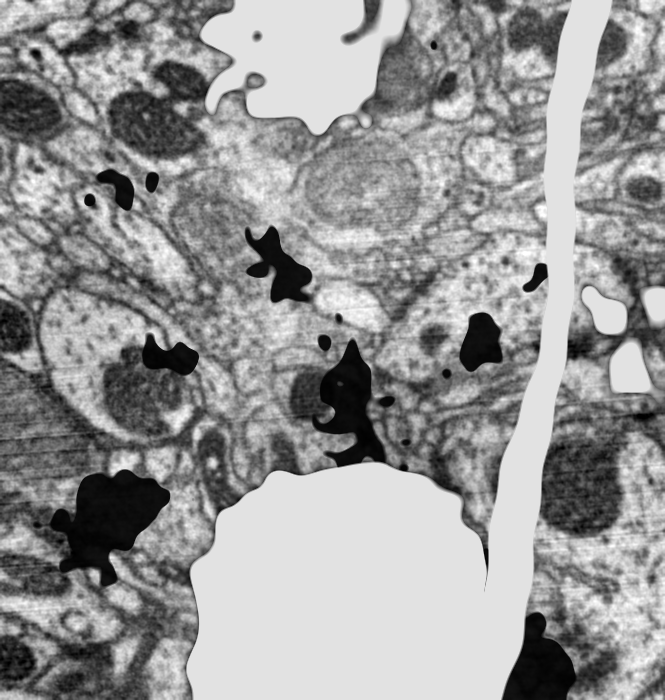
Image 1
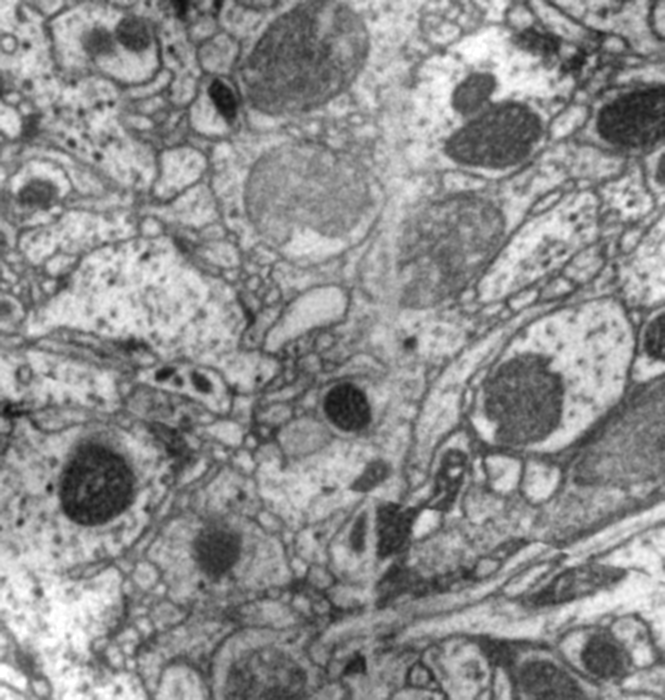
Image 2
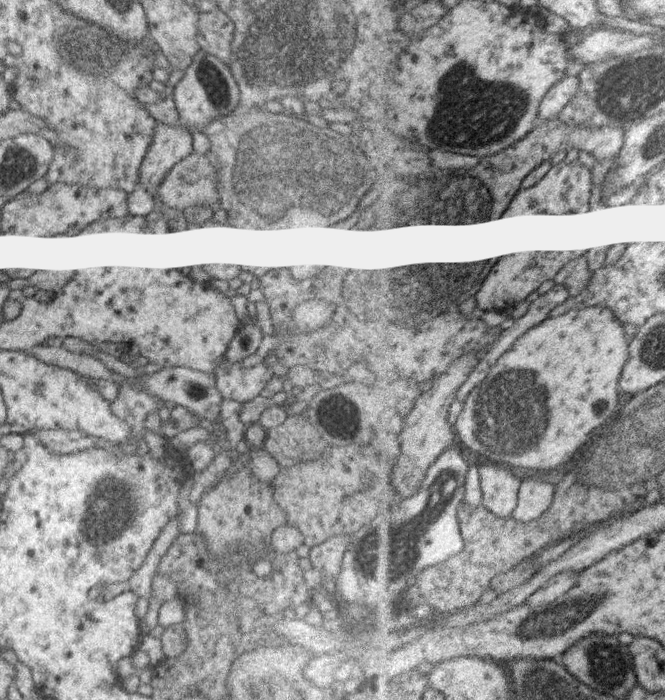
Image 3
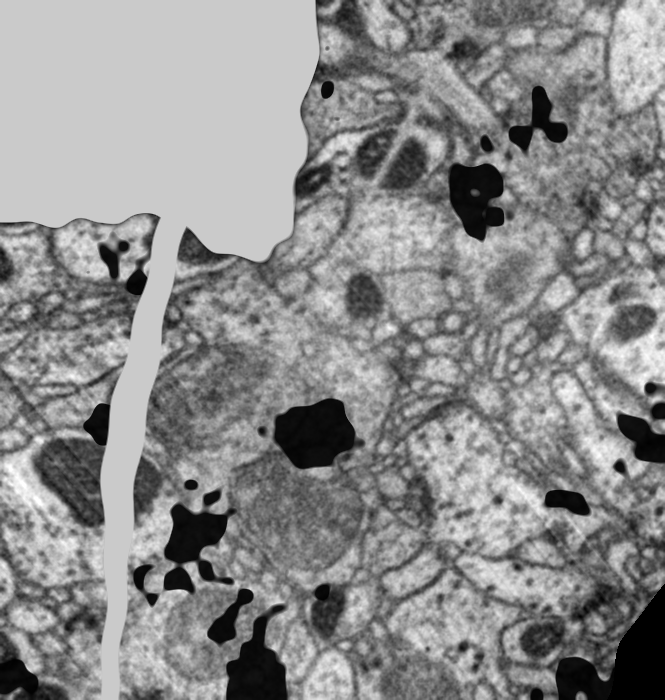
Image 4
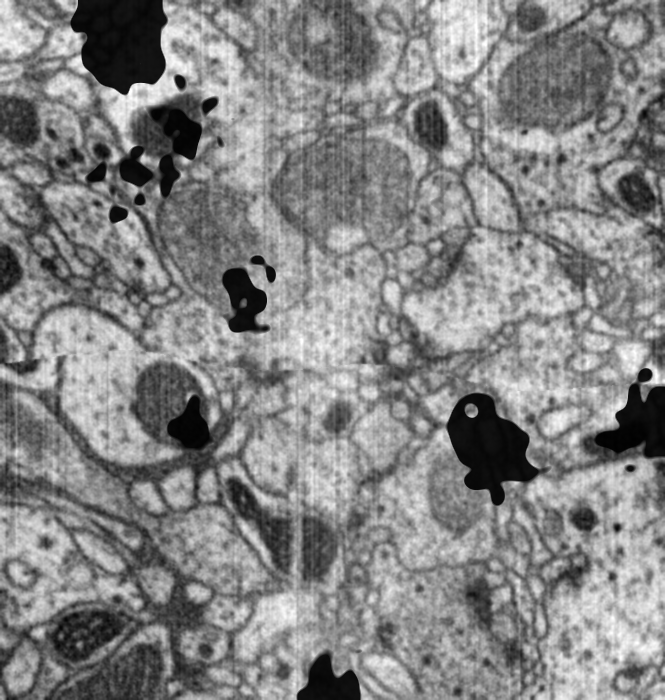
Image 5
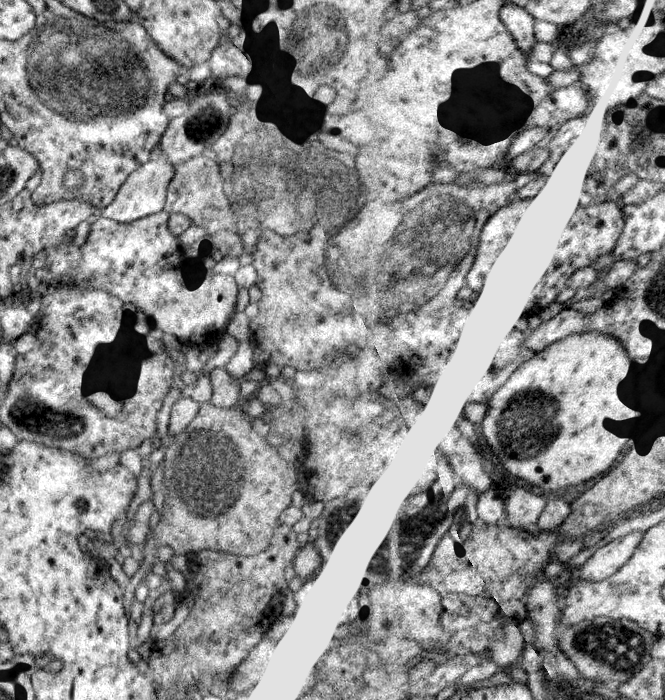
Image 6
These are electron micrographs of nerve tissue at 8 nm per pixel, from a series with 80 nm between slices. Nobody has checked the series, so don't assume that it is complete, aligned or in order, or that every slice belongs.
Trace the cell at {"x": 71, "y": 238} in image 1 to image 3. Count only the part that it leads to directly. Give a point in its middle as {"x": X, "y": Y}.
{"x": 575, "y": 274}

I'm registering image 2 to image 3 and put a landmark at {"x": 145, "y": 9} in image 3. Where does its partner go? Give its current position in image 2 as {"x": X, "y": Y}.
{"x": 158, "y": 40}

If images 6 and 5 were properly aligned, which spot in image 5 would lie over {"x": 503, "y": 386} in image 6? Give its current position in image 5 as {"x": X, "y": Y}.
{"x": 196, "y": 369}

